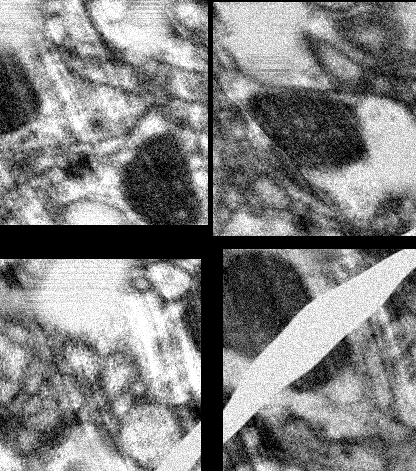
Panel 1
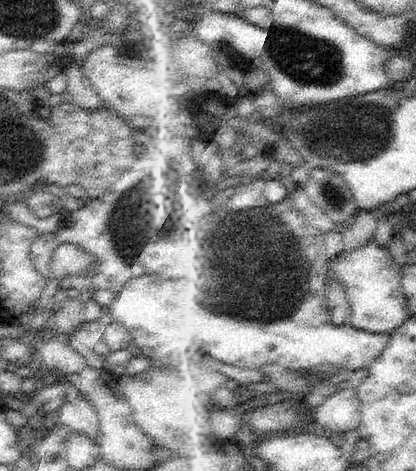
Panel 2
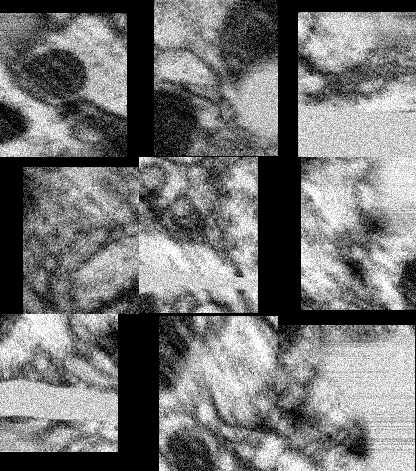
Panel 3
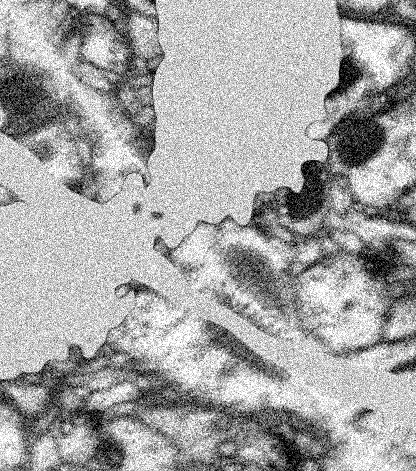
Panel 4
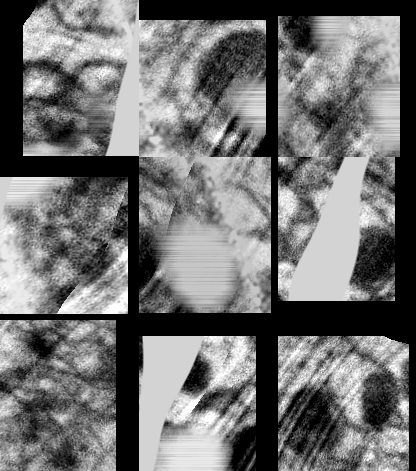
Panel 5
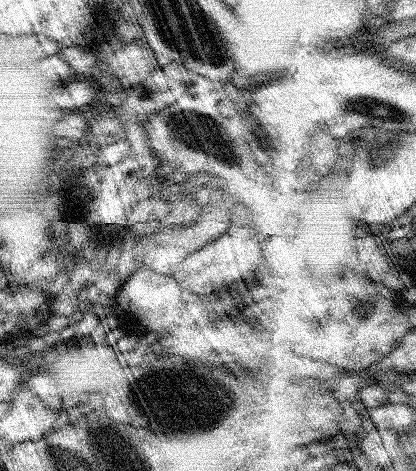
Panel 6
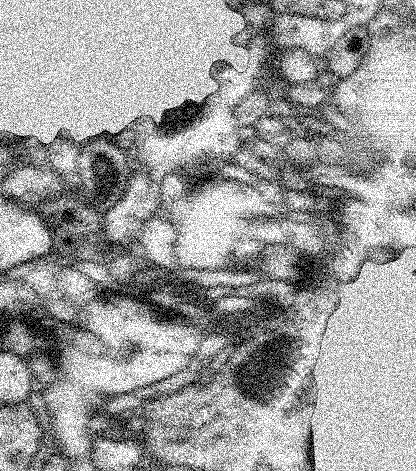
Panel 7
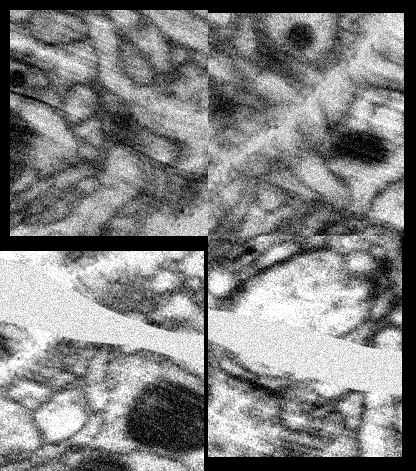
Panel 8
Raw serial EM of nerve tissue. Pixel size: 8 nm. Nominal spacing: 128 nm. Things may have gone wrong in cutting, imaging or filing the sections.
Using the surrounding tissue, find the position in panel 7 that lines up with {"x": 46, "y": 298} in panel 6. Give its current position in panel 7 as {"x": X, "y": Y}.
{"x": 389, "y": 245}

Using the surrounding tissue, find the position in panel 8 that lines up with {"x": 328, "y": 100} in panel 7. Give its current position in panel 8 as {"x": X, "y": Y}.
{"x": 71, "y": 129}

